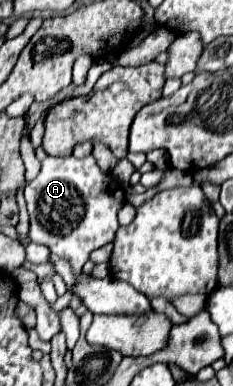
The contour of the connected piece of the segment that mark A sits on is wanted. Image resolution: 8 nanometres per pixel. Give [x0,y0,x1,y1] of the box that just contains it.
[25,155,125,273]

